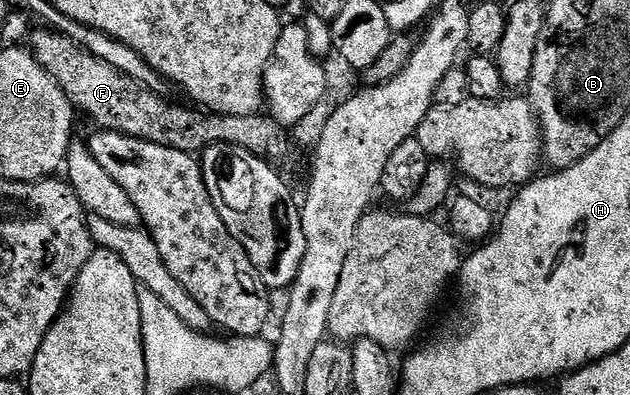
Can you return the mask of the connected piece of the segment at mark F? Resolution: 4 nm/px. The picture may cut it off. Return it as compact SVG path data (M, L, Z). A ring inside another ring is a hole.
M40 30L30 37L28 43L35 61L57 82L59 89L63 89L72 107L80 114L82 111L94 123L94 128L146 139L155 145L179 149L191 156L207 150L211 145L230 143L233 147L247 149L252 155L277 165L280 159L287 158L293 151L290 132L264 114L214 115L191 105L187 108L168 103L162 94L136 83L105 61L99 61L99 57L87 53L78 43L58 31Z

